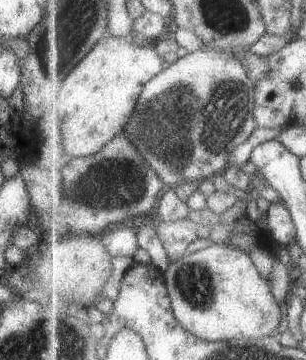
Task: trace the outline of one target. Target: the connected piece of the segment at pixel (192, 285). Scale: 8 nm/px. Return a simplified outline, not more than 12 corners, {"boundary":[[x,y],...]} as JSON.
{"boundary":[[198,245],[165,275],[211,342],[280,336],[285,307],[243,249]]}

